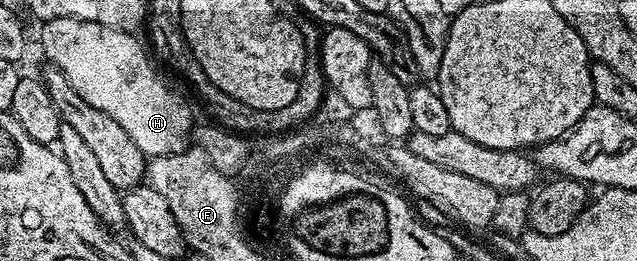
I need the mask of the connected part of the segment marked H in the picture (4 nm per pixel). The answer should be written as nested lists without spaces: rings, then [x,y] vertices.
[[[53,18],[46,21],[42,28],[43,52],[51,59],[48,61],[59,68],[65,78],[69,78],[69,86],[73,86],[73,90],[77,90],[77,94],[81,94],[81,98],[85,98],[89,106],[105,110],[105,114],[109,114],[113,122],[118,122],[121,130],[125,130],[125,134],[129,134],[129,138],[137,142],[144,156],[168,156],[187,151],[193,140],[191,108],[155,73],[148,49],[143,49],[132,33],[113,30],[97,22],[85,22],[81,18]]]

